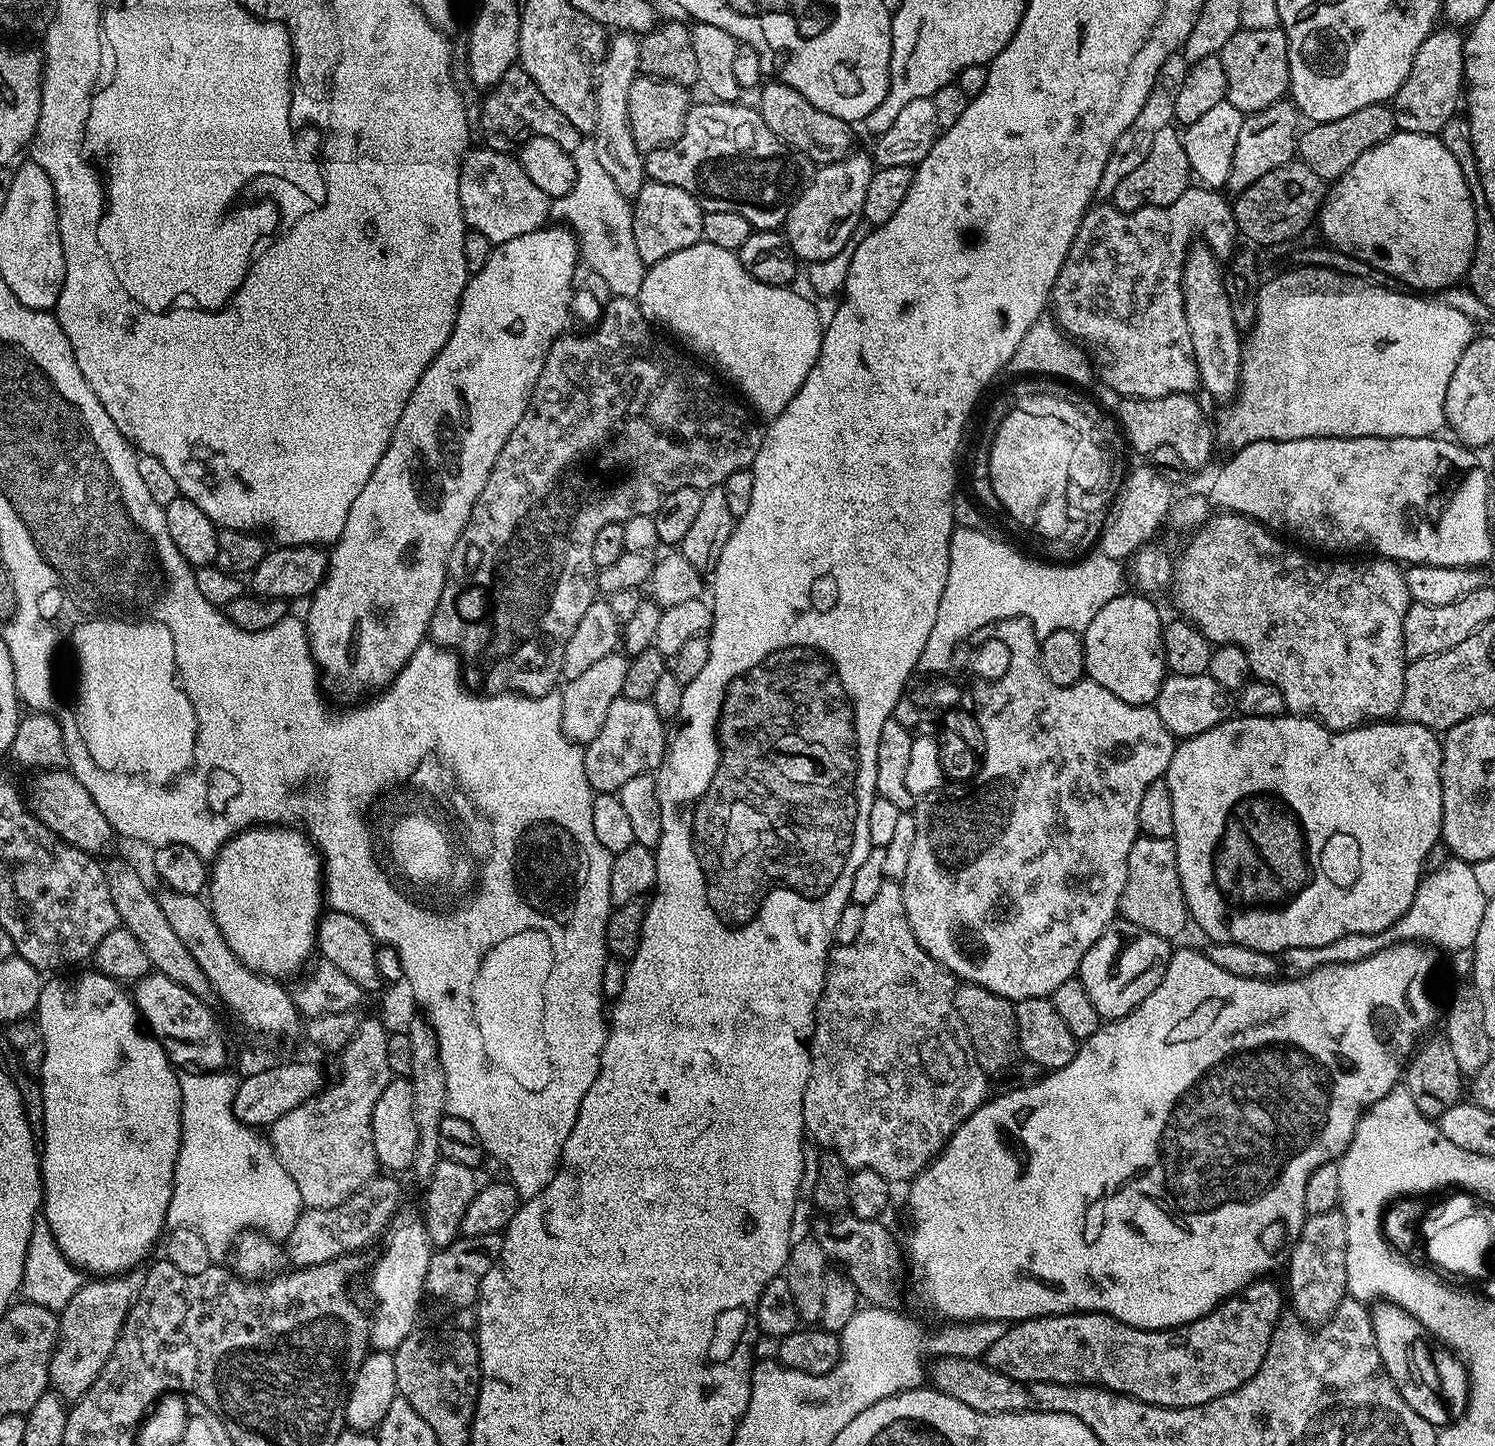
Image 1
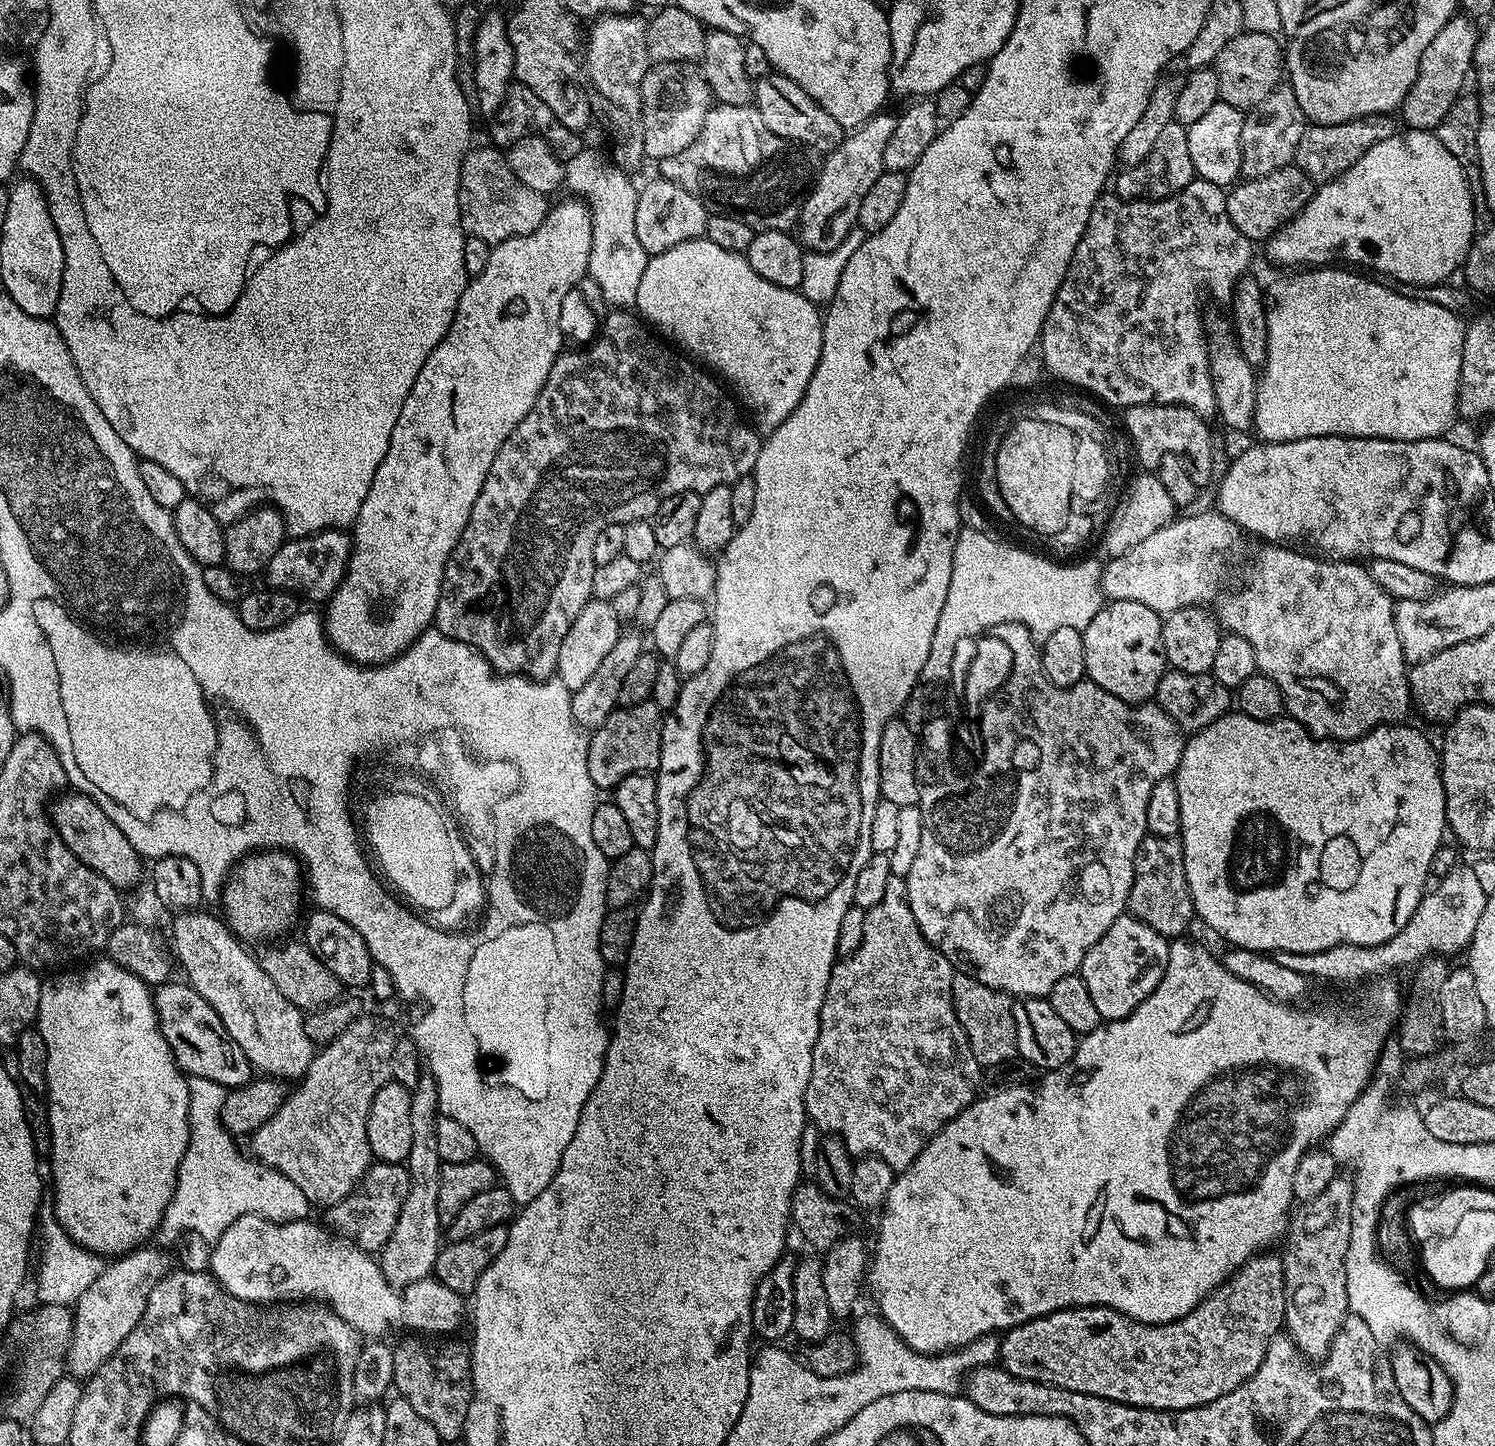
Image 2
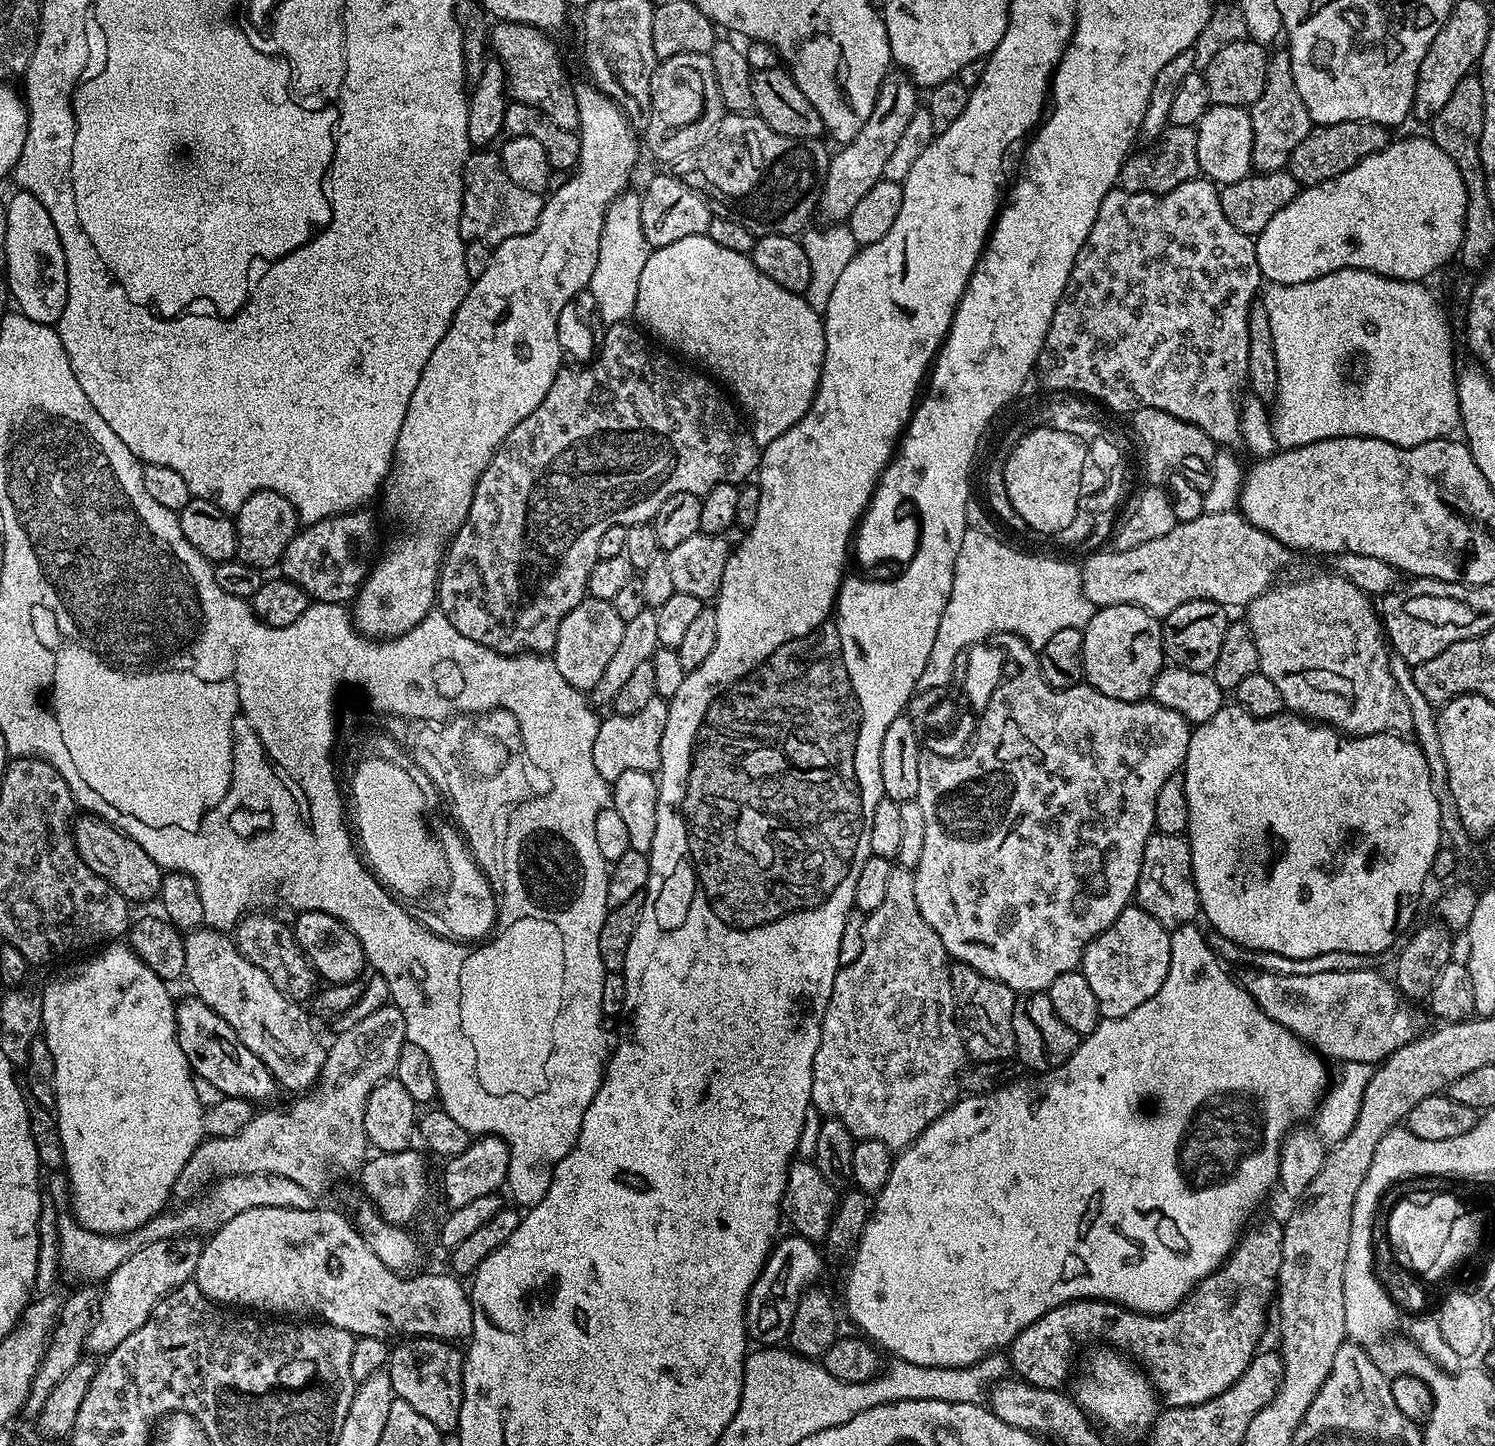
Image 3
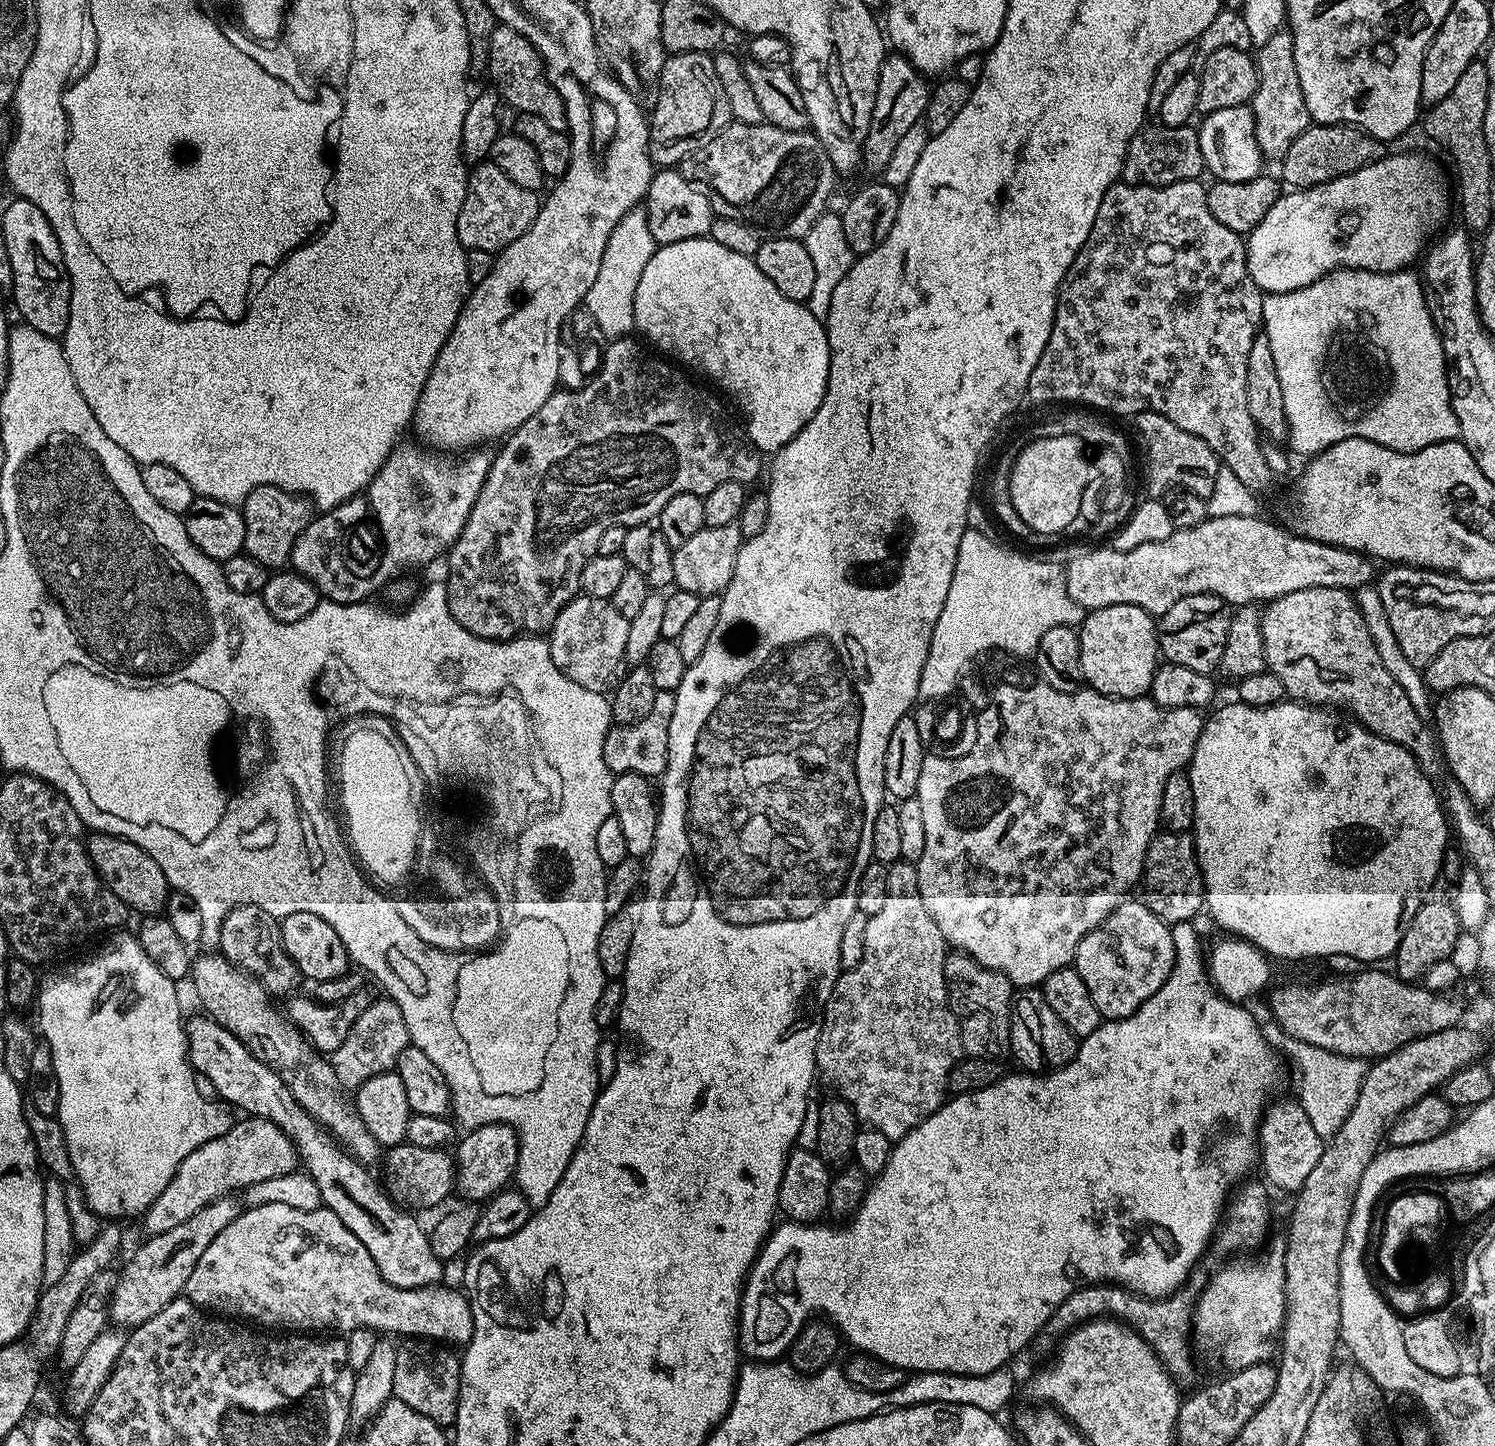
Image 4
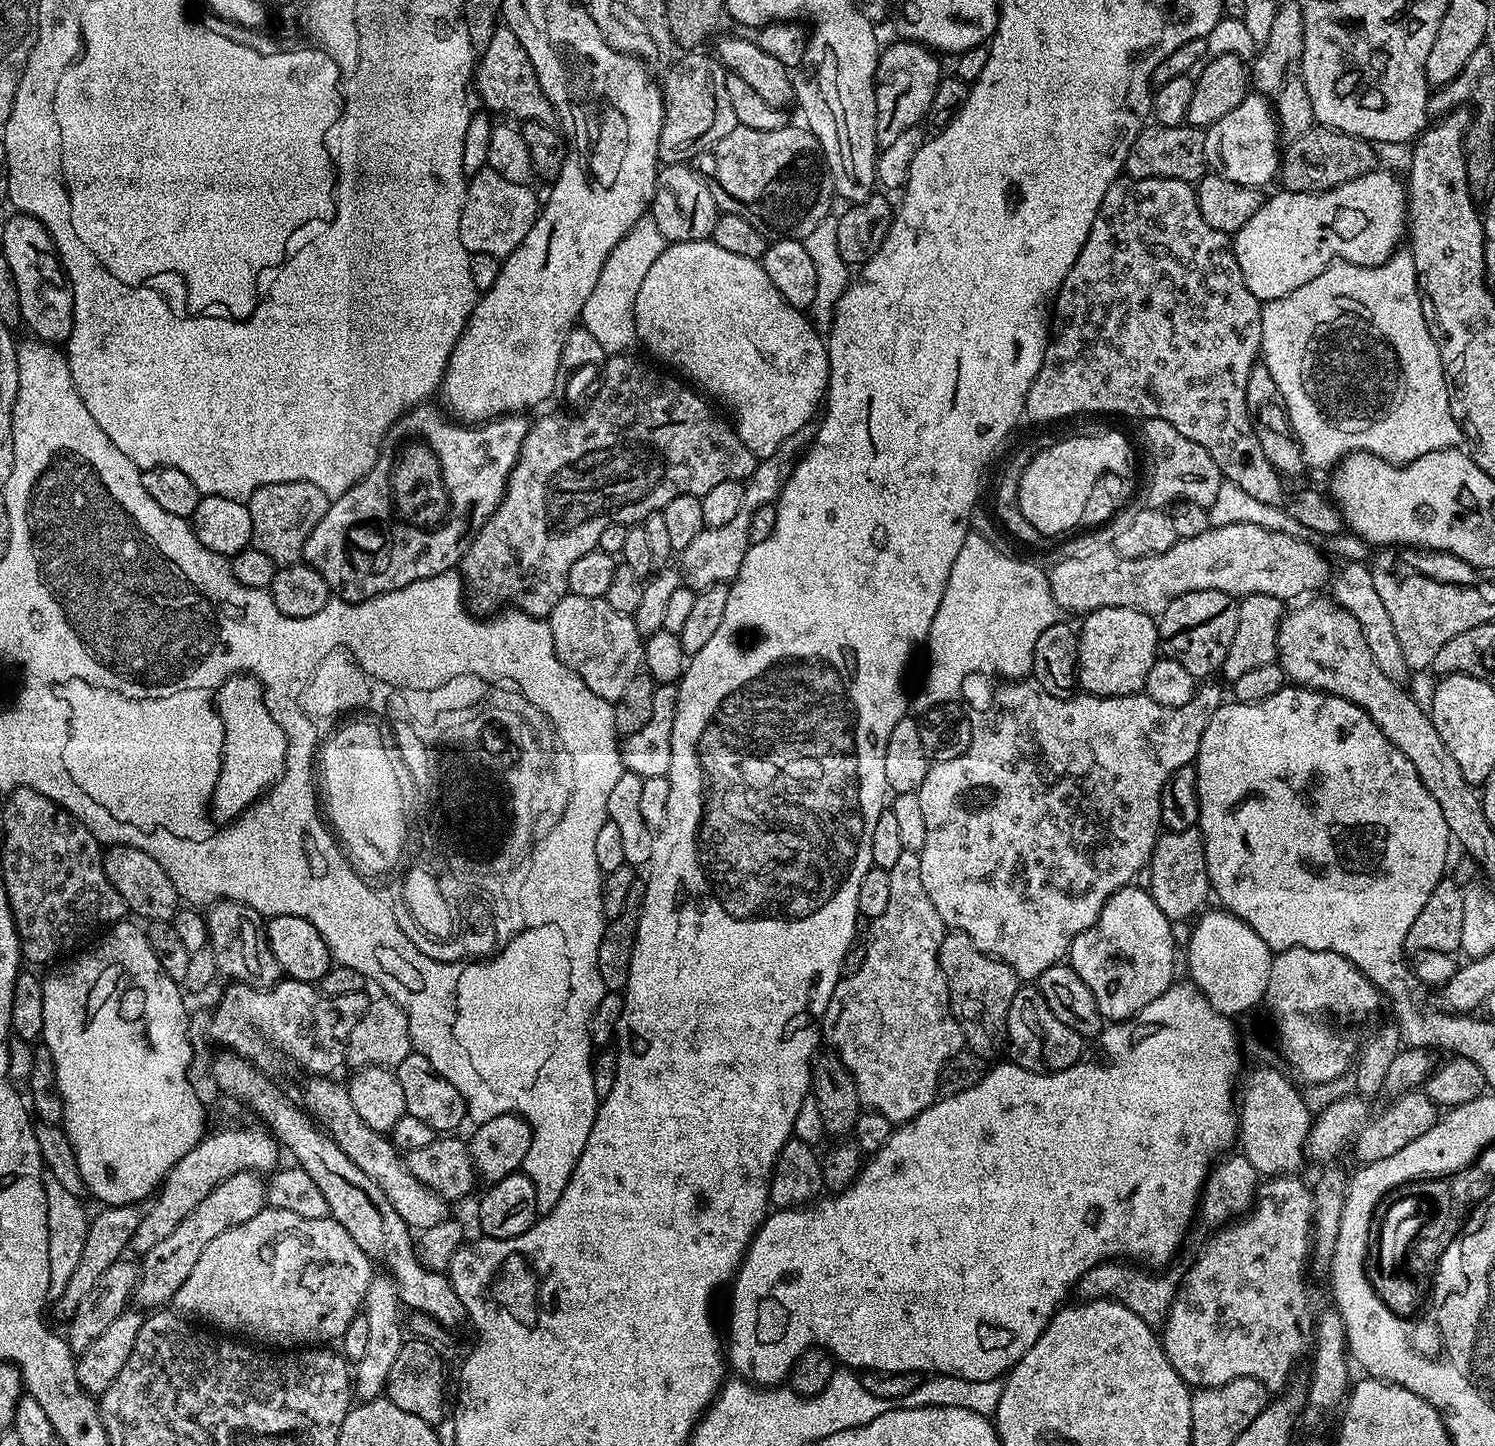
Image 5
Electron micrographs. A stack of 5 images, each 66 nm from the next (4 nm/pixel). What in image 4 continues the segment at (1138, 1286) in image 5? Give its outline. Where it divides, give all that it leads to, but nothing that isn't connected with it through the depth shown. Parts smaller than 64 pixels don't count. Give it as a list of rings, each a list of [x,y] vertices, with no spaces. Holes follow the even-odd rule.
[[[1193,1282],[1185,1283],[1176,1289],[1171,1296],[1153,1298],[1142,1296],[1139,1292],[1129,1292],[1114,1284],[1084,1284],[1071,1292],[1056,1308],[1056,1312],[1044,1325],[1043,1335],[1063,1337],[1078,1324],[1087,1320],[1111,1318],[1128,1325],[1135,1330],[1145,1342],[1156,1352],[1156,1357],[1177,1381],[1183,1382],[1192,1372],[1192,1356],[1194,1360],[1194,1344],[1190,1339],[1192,1334],[1192,1310],[1198,1303],[1201,1285]]]

